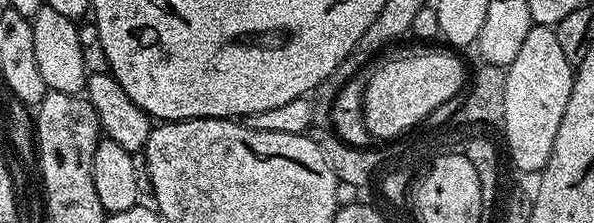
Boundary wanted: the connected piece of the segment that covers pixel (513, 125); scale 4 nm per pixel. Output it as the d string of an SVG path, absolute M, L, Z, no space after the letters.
M536 24L527 32L527 40L523 40L519 56L515 56L513 63L506 69L505 142L509 145L510 160L525 174L536 175L549 163L555 132L559 132L563 112L567 112L567 100L571 100L574 73L574 66L567 60L567 56L563 56L563 48L559 48L556 29Z

